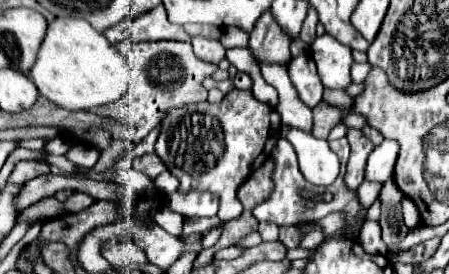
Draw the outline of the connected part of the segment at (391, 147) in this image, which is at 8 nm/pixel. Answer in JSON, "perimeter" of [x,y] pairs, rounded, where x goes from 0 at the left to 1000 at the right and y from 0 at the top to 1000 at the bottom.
{"perimeter":[[[855,507],[853,522],[840,529],[822,566],[813,646],[844,668],[857,668],[862,653],[871,653],[884,566],[889,566],[889,522],[875,507]]]}

